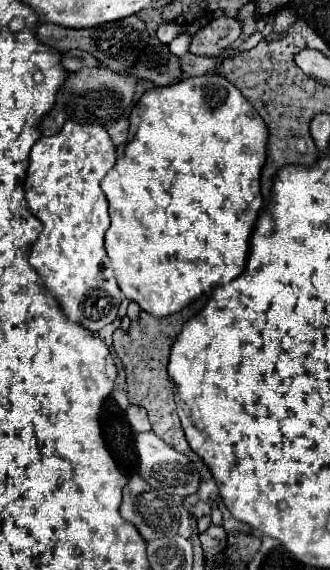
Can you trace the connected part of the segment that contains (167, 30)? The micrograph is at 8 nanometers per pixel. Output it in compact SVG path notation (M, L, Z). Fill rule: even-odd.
M163 23L157 29L157 37L159 37L161 43L171 43L173 37L177 37L179 33L181 33L181 27L175 25L175 23Z

